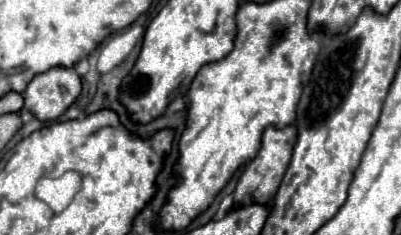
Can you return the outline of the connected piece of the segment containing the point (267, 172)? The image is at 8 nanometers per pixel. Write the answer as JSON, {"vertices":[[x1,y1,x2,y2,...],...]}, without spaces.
{"vertices":[[290,124,286,128,276,128,270,126,264,130,262,136,262,148,258,150,256,158,250,160,238,180,236,192,234,192,234,206,242,206,242,204,252,204,252,202,270,202,282,182,282,176,290,164,290,156,292,156,292,148,294,148,294,140,298,138,296,128]]}

